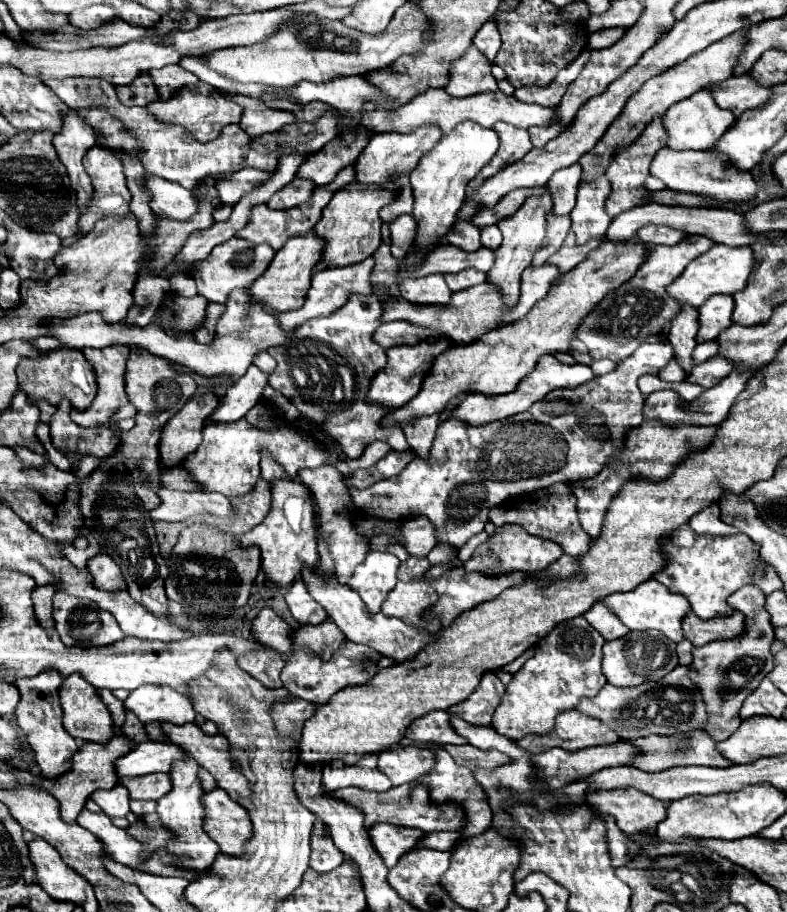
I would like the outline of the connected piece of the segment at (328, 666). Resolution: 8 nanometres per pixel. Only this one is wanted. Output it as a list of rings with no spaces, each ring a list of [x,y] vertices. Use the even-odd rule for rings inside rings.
[[[346,641],[342,649],[334,653],[334,659],[322,663],[318,655],[310,655],[310,651],[292,651],[290,657],[284,661],[284,669],[280,673],[282,685],[292,693],[298,695],[314,705],[326,705],[334,693],[338,693],[344,687],[352,685],[366,685],[380,669],[390,667],[394,661],[380,657],[376,651],[370,651],[368,647],[354,645]]]

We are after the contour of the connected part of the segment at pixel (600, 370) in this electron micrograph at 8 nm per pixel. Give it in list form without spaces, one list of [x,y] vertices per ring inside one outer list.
[[[609,359],[593,360],[590,367],[595,376],[601,376],[614,371],[616,363]]]

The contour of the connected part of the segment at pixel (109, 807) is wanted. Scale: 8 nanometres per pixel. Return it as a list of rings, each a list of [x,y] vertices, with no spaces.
[[[116,785],[110,791],[102,791],[102,789],[94,791],[90,799],[98,803],[100,809],[110,817],[126,817],[126,813],[130,811],[130,797],[128,797],[126,787],[122,785]]]

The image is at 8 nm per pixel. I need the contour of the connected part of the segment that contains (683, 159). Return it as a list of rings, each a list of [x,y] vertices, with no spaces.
[[[662,149],[656,153],[650,173],[664,181],[666,189],[680,191],[680,193],[692,193],[700,197],[710,197],[724,203],[746,203],[756,197],[756,181],[750,171],[738,171],[738,167],[732,167],[732,163],[726,163],[722,155],[714,155],[712,151],[672,151]]]

